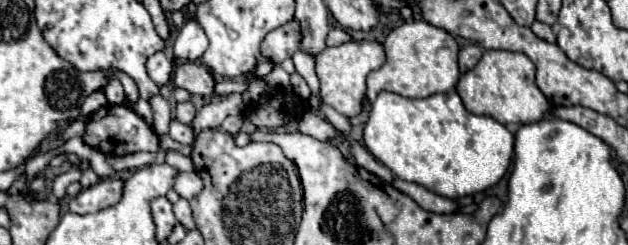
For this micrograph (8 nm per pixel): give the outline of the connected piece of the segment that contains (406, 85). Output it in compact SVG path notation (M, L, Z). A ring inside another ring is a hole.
M417 18L413 22L405 22L403 26L391 30L383 42L383 48L387 54L387 62L379 70L367 76L367 104L359 116L351 118L351 124L367 120L371 104L381 90L395 92L405 98L427 98L437 92L455 90L459 80L459 68L457 68L459 42L453 34L445 32L443 28L437 28L423 18Z

